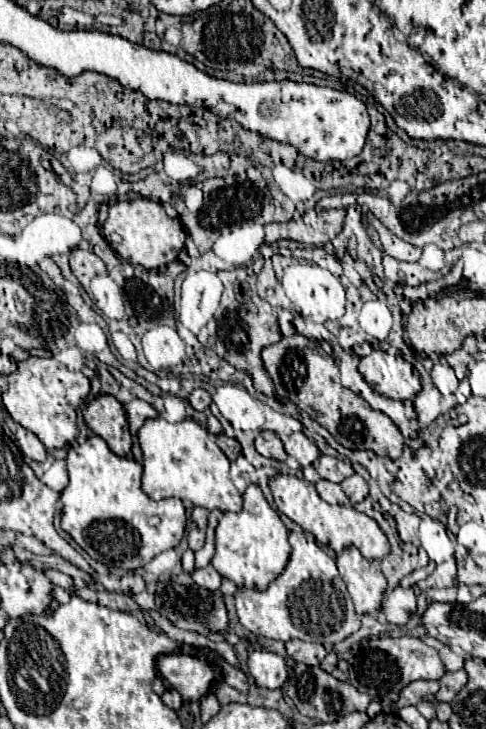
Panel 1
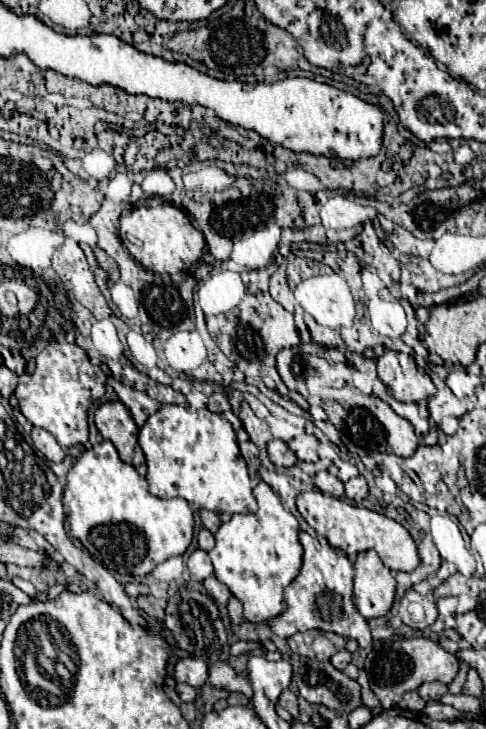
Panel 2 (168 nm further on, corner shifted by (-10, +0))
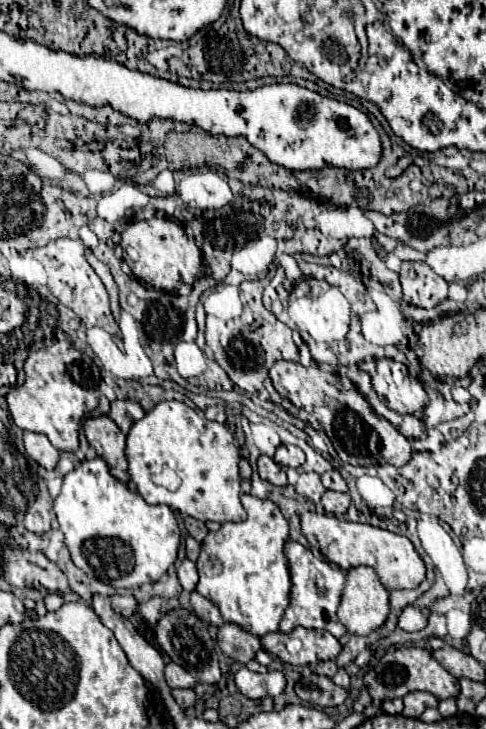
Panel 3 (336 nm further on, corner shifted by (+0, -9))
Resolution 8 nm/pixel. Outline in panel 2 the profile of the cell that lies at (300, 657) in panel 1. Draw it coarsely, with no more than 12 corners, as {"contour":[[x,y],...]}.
{"contour":[[324,631],[296,633],[288,639],[294,653],[330,661],[346,639]]}

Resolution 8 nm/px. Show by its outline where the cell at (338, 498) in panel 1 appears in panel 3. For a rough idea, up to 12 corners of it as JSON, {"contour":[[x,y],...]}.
{"contour":[[302,472],[296,492],[320,502],[326,488],[316,472]]}

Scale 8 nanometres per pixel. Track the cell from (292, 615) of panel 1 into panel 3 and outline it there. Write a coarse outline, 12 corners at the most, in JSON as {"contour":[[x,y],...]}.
{"contour":[[286,540],[292,590],[280,632],[346,634],[344,572]]}

